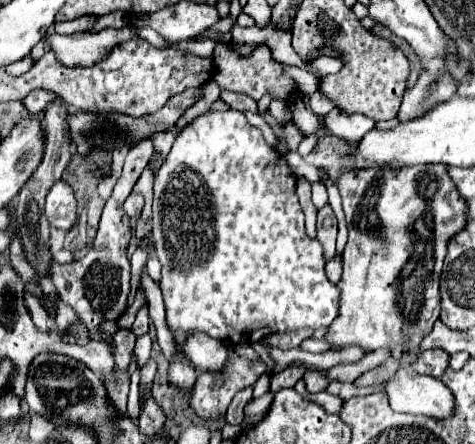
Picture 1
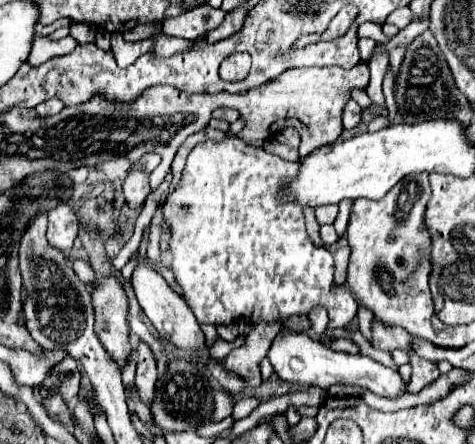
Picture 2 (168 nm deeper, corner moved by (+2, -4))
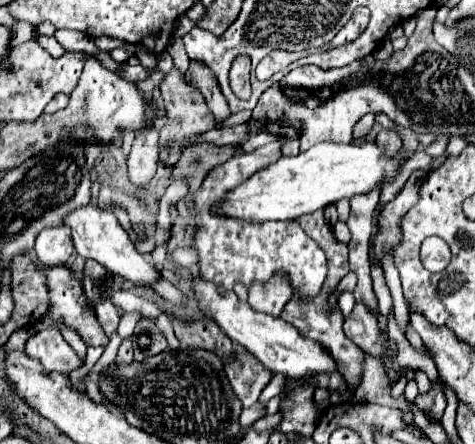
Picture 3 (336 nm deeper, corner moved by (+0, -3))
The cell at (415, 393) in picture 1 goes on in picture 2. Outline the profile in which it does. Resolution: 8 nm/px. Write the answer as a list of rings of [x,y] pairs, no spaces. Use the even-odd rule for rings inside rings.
[[[287,333],[287,335],[277,335],[271,343],[267,359],[271,361],[275,373],[289,383],[307,383],[307,385],[319,385],[323,389],[329,389],[335,383],[341,385],[359,385],[367,391],[373,391],[379,397],[385,399],[397,399],[407,391],[407,383],[399,375],[399,371],[385,367],[371,357],[365,357],[361,353],[351,355],[351,353],[339,353],[331,351],[329,347],[321,345],[319,341],[313,341],[311,337],[303,333]]]

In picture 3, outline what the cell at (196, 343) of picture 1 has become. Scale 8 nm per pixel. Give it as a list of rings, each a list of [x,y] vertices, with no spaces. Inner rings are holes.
[[[83,206],[83,208],[75,208],[75,212],[69,212],[67,216],[63,216],[63,224],[71,228],[71,238],[73,238],[73,246],[75,250],[83,256],[83,258],[93,258],[97,260],[101,266],[105,266],[109,272],[119,274],[123,278],[129,278],[137,284],[147,284],[147,282],[157,282],[161,276],[155,272],[155,268],[149,264],[149,260],[145,256],[141,256],[127,232],[119,226],[117,218],[109,212],[103,210],[99,206]]]

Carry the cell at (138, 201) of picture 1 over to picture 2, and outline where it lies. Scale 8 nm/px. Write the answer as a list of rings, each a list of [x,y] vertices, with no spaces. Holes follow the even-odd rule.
[[[135,167],[131,175],[123,181],[123,195],[129,209],[141,209],[149,191],[149,175],[145,175],[139,167]]]

